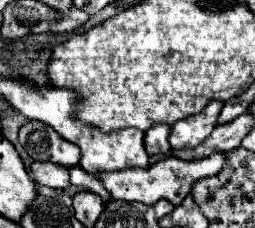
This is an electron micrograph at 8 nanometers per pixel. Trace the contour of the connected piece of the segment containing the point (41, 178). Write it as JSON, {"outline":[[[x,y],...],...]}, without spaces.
{"outline":[[[35,161],[31,163],[31,173],[37,185],[59,187],[59,189],[69,187],[69,171],[63,169],[61,165],[55,165],[49,161]]]}

